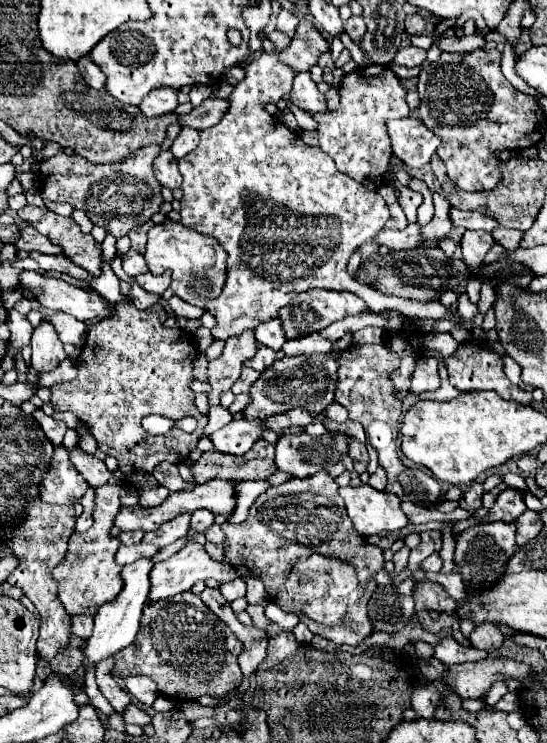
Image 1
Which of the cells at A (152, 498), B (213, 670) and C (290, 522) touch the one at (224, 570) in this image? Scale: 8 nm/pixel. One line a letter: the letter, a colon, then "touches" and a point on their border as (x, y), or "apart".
A: apart
B: touches (169, 596)
C: touches (229, 564)

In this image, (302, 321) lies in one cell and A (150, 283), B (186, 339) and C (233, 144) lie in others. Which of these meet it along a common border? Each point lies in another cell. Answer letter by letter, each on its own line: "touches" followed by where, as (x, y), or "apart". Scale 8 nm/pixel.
A: apart
B: apart
C: touches (330, 289)

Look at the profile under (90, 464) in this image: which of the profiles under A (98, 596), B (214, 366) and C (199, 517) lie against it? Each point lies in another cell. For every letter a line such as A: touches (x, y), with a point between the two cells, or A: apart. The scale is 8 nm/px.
A: touches (104, 482)
B: apart
C: apart

